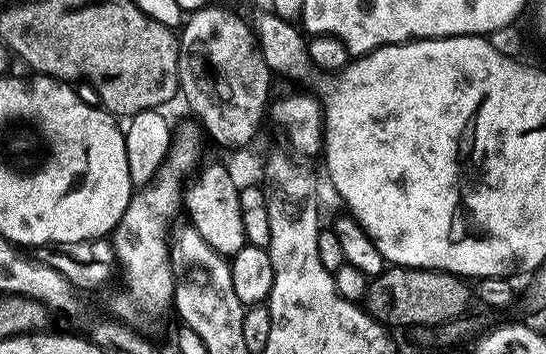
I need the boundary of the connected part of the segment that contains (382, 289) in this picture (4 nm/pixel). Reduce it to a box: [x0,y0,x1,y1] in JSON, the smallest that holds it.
[363,267,474,327]

